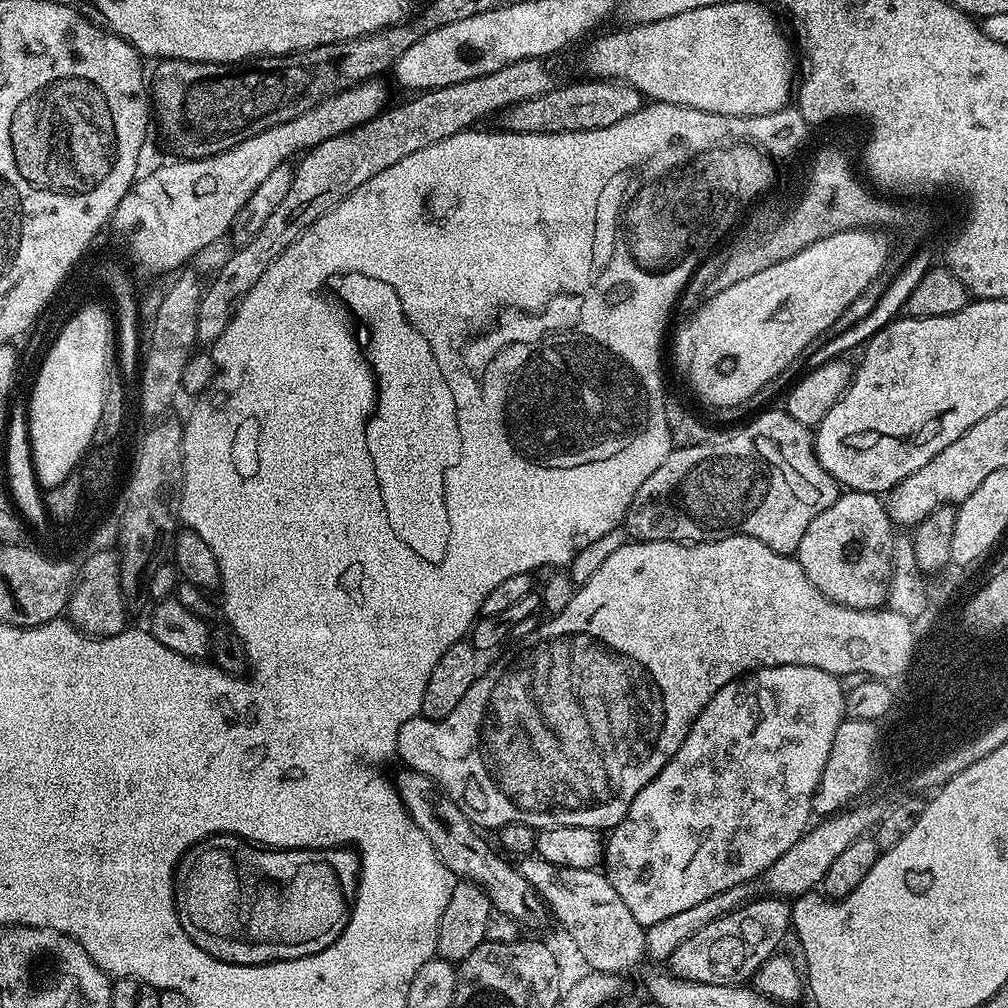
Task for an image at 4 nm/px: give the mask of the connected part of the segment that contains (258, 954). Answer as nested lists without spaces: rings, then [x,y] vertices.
[[[224,830],[205,833],[199,838],[194,846],[188,846],[181,850],[180,855],[172,863],[170,877],[170,891],[172,901],[172,912],[179,918],[178,927],[184,937],[189,939],[194,946],[206,950],[206,954],[216,961],[216,964],[225,964],[225,967],[275,967],[279,963],[295,963],[300,954],[322,950],[322,946],[328,940],[334,940],[342,934],[346,924],[352,920],[352,914],[356,912],[358,903],[359,887],[362,880],[361,850],[354,842],[340,841],[331,846],[320,846],[313,849],[301,849],[295,844],[269,844],[267,842],[254,843],[245,840],[241,835],[226,834]]]

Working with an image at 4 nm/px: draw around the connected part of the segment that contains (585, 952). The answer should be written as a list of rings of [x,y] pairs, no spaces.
[[[534,854],[521,857],[516,867],[543,897],[551,915],[559,921],[557,922],[559,927],[572,936],[591,971],[624,974],[624,971],[636,967],[642,958],[645,959],[644,926],[638,923],[634,914],[627,909],[605,873],[596,868],[582,869],[554,865]]]

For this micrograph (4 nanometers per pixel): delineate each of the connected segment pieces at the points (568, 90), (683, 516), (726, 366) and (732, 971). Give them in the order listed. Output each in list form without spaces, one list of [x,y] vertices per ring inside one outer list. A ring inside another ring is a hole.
[[[583,78],[577,84],[564,84],[551,88],[546,94],[538,94],[505,108],[503,127],[509,132],[581,132],[602,130],[630,118],[642,106],[640,92],[621,80]]]
[[[764,410],[751,417],[747,422],[741,423],[735,430],[725,432],[728,432],[725,436],[713,435],[700,445],[686,446],[685,448],[673,447],[671,454],[666,458],[666,462],[662,462],[662,466],[658,466],[658,470],[654,470],[654,474],[650,474],[650,478],[646,478],[646,482],[642,482],[642,486],[638,486],[638,490],[626,510],[623,523],[627,535],[633,541],[679,540],[681,542],[699,542],[742,535],[758,538],[758,542],[766,542],[766,546],[770,546],[770,550],[781,552],[784,556],[792,556],[796,553],[798,542],[802,542],[802,534],[806,534],[806,526],[810,526],[810,522],[814,522],[814,518],[818,518],[818,514],[822,514],[822,510],[826,510],[826,506],[833,504],[840,497],[842,491],[841,485],[836,483],[830,473],[822,470],[822,466],[818,462],[814,447],[813,429],[807,424],[798,422],[786,410],[780,410],[780,412]]]
[[[871,227],[835,232],[774,266],[766,266],[766,270],[758,270],[758,274],[733,279],[726,290],[713,291],[712,297],[698,305],[696,313],[677,330],[676,341],[672,344],[676,368],[684,375],[685,382],[706,403],[712,404],[713,409],[740,406],[759,397],[759,392],[785,375],[789,371],[787,368],[795,365],[828,328],[838,322],[842,310],[857,300],[887,269],[890,250],[888,252],[887,238],[880,232],[883,231]]]
[[[765,897],[753,899],[743,907],[719,916],[682,942],[669,958],[671,973],[702,984],[733,986],[747,983],[757,969],[777,953],[777,947],[791,929],[791,905],[779,897]]]

